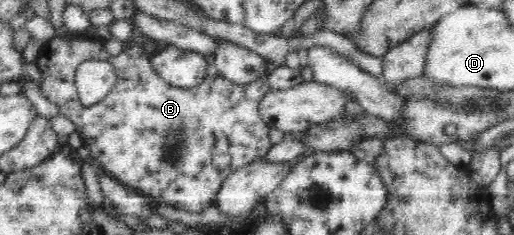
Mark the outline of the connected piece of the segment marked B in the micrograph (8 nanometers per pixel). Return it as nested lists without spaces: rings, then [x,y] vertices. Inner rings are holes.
[[[71,33],[71,36],[67,38],[54,36],[41,46],[39,54],[34,62],[37,64],[41,73],[41,80],[34,83],[34,85],[38,86],[39,90],[44,94],[44,97],[48,98],[50,102],[58,106],[60,113],[64,114],[70,119],[70,121],[72,121],[72,123],[74,123],[76,126],[76,132],[82,136],[83,145],[88,148],[91,153],[90,161],[103,169],[105,173],[112,172],[114,178],[128,188],[137,190],[139,193],[151,196],[156,200],[158,196],[165,196],[165,201],[168,202],[168,205],[174,206],[175,208],[186,210],[191,213],[204,212],[213,205],[217,199],[217,193],[220,191],[221,185],[232,172],[235,172],[236,169],[241,168],[247,163],[263,158],[273,146],[270,142],[270,138],[268,138],[270,137],[270,127],[268,127],[266,122],[262,120],[262,116],[260,116],[259,112],[261,99],[271,90],[267,80],[267,75],[272,70],[275,70],[276,65],[272,62],[267,62],[266,73],[260,75],[258,79],[244,85],[238,85],[220,75],[216,75],[212,78],[207,75],[200,85],[195,85],[190,89],[184,89],[173,86],[166,80],[163,80],[157,72],[154,71],[148,53],[145,53],[139,45],[124,46],[124,49],[118,53],[118,55],[111,55],[106,48],[104,48],[104,39],[100,40],[100,38],[94,38],[94,36],[86,36],[85,33]],[[89,59],[100,59],[110,62],[115,69],[117,79],[111,92],[109,92],[101,101],[86,107],[80,102],[80,98],[78,98],[78,91],[74,85],[74,74],[76,69],[78,69],[78,65]]]

